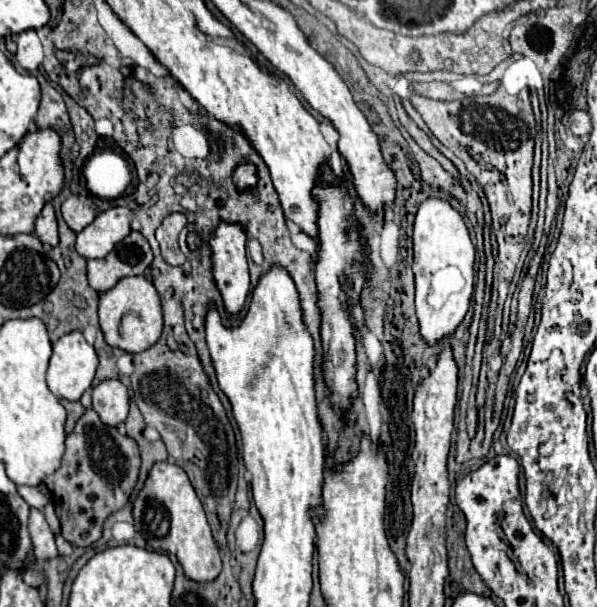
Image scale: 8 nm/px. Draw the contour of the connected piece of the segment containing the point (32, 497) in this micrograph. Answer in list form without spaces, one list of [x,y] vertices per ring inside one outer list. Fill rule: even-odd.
[[[18,486],[18,494],[20,494],[32,508],[42,510],[44,504],[46,504],[46,496],[44,496],[40,490],[34,490],[32,486]]]

